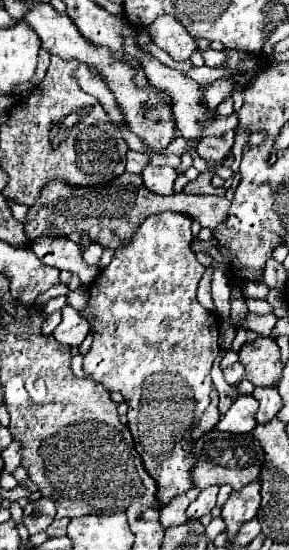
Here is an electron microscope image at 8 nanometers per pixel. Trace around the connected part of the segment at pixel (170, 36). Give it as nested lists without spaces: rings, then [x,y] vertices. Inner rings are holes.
[[[159,16],[157,22],[149,26],[149,34],[153,42],[165,50],[173,60],[189,60],[193,52],[197,52],[197,42],[187,34],[181,22],[173,16]]]

